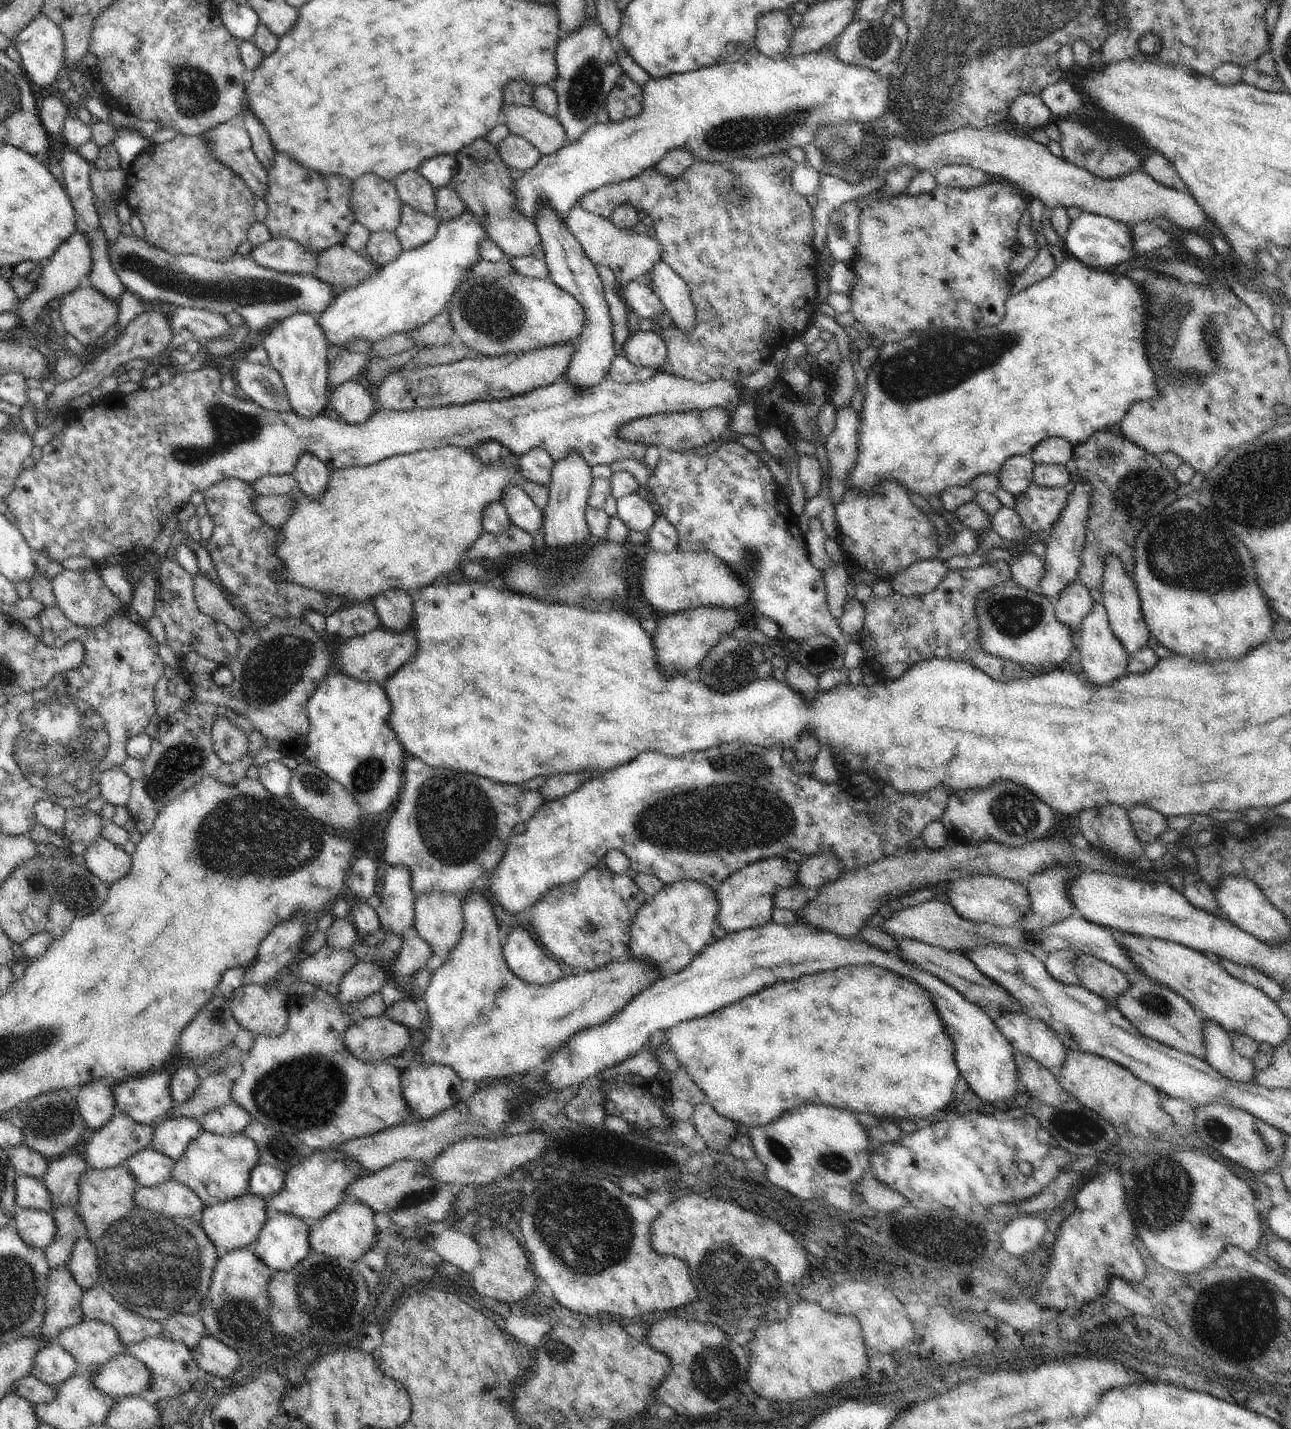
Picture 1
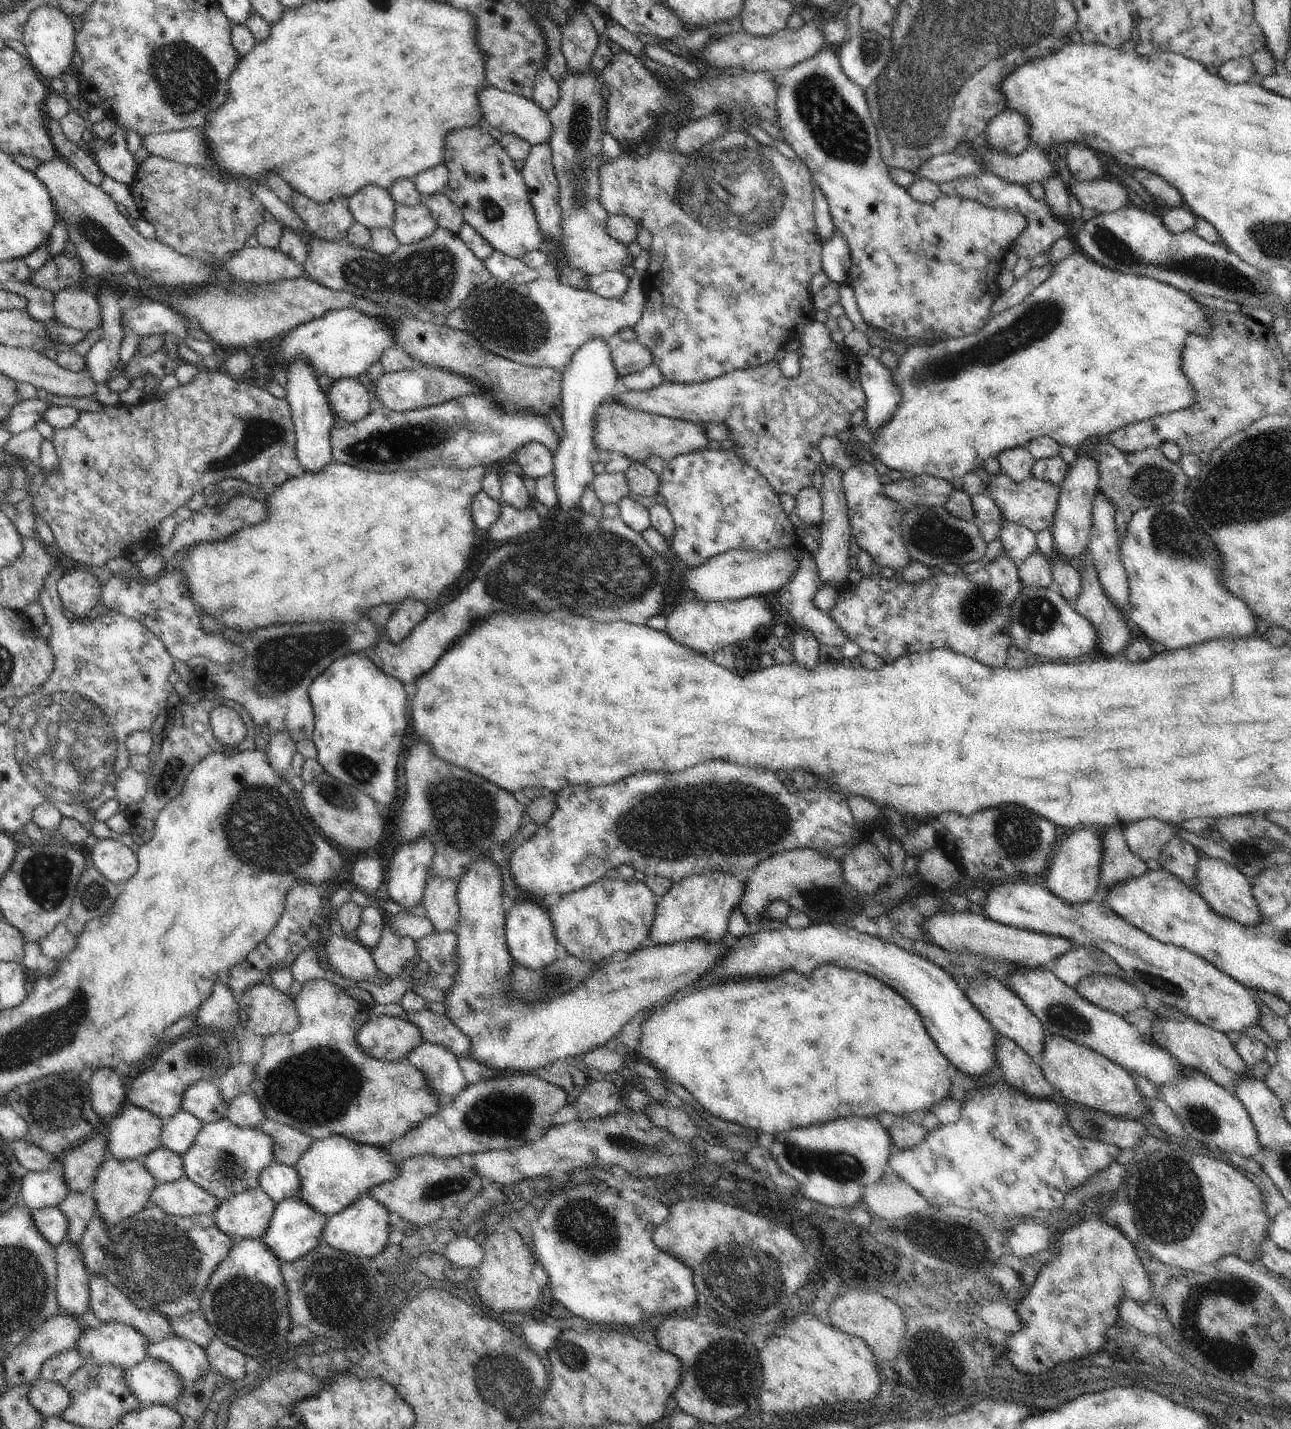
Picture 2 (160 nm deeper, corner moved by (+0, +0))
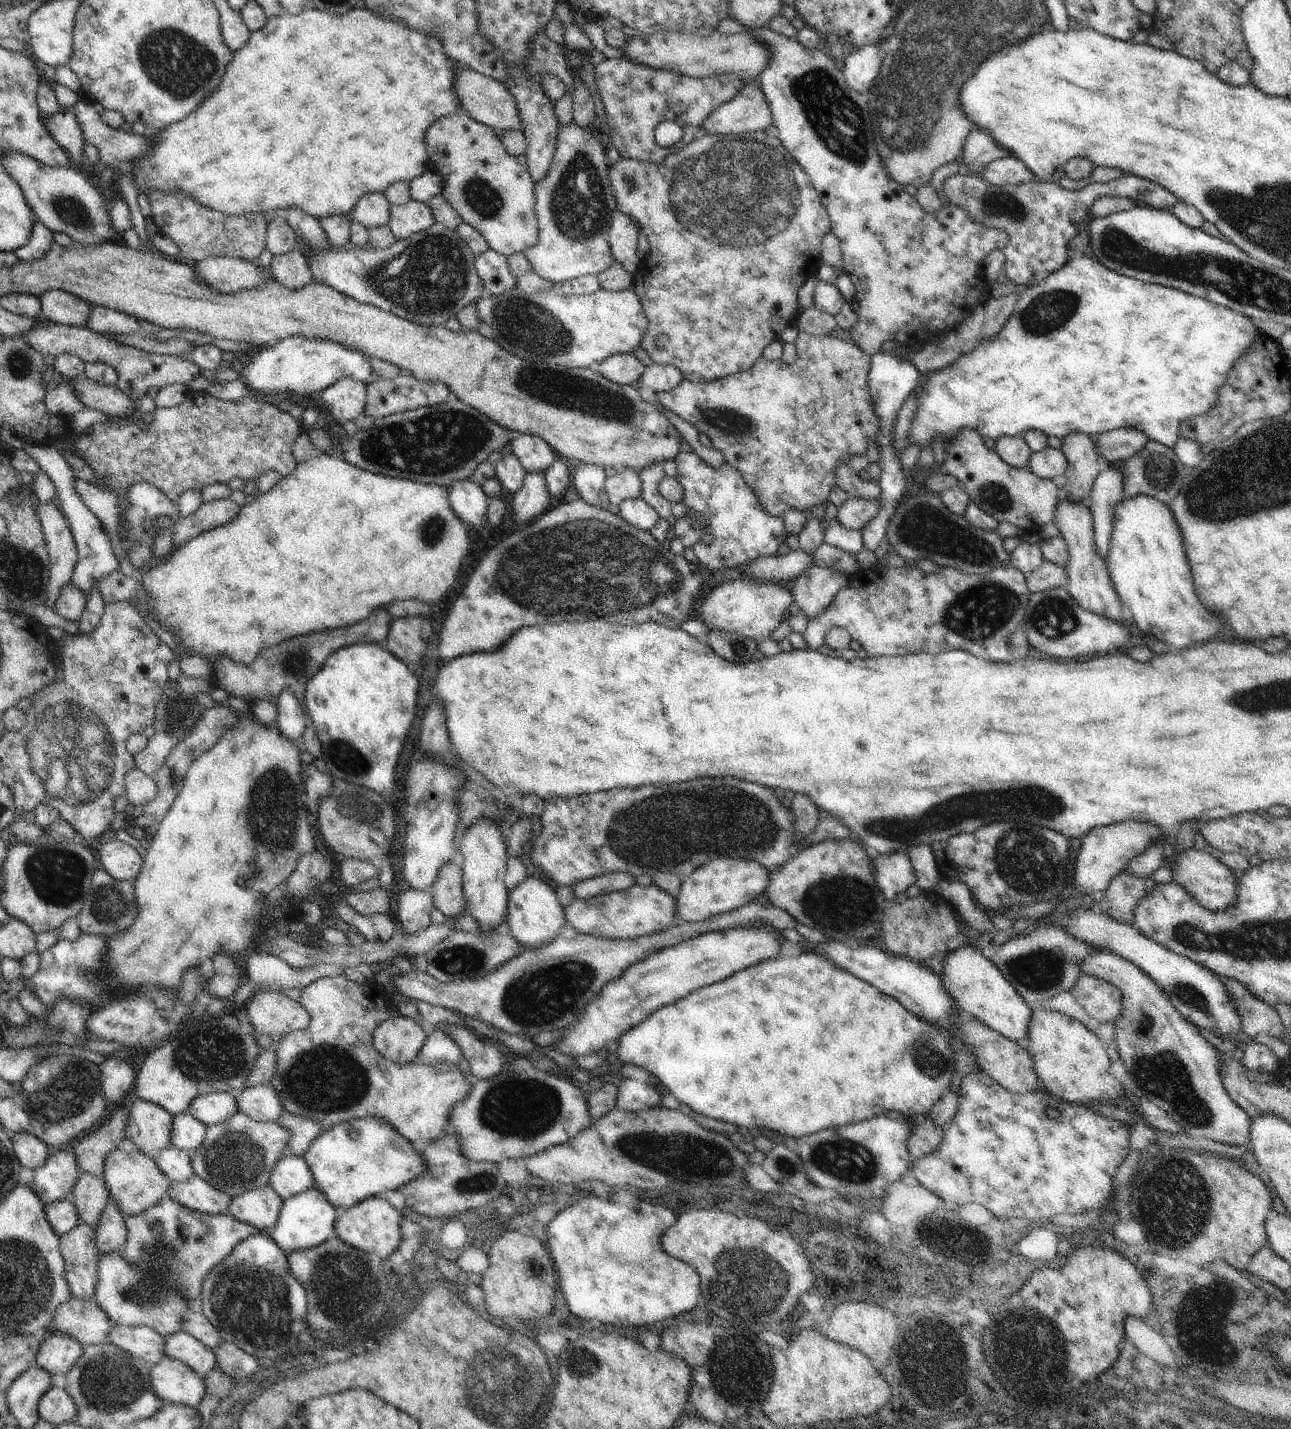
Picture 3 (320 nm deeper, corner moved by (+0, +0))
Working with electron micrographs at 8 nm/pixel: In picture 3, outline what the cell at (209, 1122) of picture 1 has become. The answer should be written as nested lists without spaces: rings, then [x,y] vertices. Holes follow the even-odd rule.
[[[270,1083],[246,1087],[236,1099],[239,1110],[257,1121],[277,1121],[285,1112],[280,1095]]]

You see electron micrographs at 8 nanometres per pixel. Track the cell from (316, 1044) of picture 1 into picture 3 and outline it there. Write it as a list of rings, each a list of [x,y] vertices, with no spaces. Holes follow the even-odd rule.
[[[338,975],[335,977],[321,977],[310,984],[307,984],[302,988],[302,996],[300,1002],[310,1013],[310,1022],[305,1029],[300,1029],[294,1032],[289,1032],[287,1035],[282,1036],[282,1040],[279,1042],[277,1048],[277,1065],[275,1068],[274,1076],[271,1078],[270,1084],[274,1087],[274,1090],[280,1095],[282,1099],[285,1112],[297,1114],[303,1116],[305,1119],[312,1119],[316,1121],[321,1127],[322,1132],[326,1132],[328,1129],[334,1128],[337,1124],[351,1121],[352,1119],[363,1119],[366,1117],[382,1117],[388,1119],[405,1139],[409,1141],[424,1140],[428,1143],[440,1138],[447,1129],[451,1122],[451,1112],[453,1108],[459,1102],[462,1102],[465,1098],[468,1098],[472,1085],[466,1078],[466,1074],[460,1069],[459,1065],[453,1065],[452,1063],[442,1063],[441,1066],[436,1065],[418,1065],[416,1062],[407,1065],[401,1065],[397,1062],[387,1059],[382,1056],[373,1045],[372,1033],[376,1030],[379,1024],[382,1024],[385,1020],[389,1019],[390,1010],[388,1010],[388,996],[386,996],[384,990],[378,990],[374,988],[372,983],[370,985],[367,982],[358,983],[346,978],[346,975]]]

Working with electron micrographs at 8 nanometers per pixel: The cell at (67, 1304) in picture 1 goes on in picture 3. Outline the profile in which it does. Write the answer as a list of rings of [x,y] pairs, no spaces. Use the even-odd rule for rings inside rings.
[[[80,1223],[74,1230],[67,1232],[59,1242],[62,1256],[65,1260],[65,1275],[72,1297],[88,1300],[95,1296],[98,1284],[99,1250],[95,1229],[86,1223]]]

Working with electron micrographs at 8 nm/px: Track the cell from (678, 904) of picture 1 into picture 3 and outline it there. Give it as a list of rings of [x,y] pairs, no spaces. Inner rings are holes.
[[[724,857],[708,861],[683,879],[680,892],[675,898],[678,922],[699,923],[713,916],[738,910],[764,894],[769,880],[770,870],[754,859]]]

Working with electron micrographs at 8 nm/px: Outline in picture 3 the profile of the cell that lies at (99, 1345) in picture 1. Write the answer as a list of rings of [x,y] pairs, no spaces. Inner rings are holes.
[[[116,1324],[107,1336],[114,1343],[137,1359],[145,1360],[151,1367],[158,1364],[165,1354],[165,1337],[150,1325],[129,1327]]]

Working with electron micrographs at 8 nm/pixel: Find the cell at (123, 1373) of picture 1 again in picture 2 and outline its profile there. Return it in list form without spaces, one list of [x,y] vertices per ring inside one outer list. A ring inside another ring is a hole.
[[[148,1355],[141,1363],[125,1370],[125,1383],[142,1407],[160,1403],[175,1408],[183,1395],[183,1380],[161,1360]]]

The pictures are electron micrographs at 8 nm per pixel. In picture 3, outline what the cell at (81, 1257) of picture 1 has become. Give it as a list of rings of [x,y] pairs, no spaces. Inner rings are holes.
[[[110,1197],[100,1222],[94,1228],[100,1256],[122,1250],[127,1236],[125,1219],[119,1202]]]

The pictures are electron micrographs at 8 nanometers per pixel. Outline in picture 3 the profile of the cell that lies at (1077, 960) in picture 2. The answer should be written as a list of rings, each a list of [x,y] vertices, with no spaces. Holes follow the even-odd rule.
[[[1100,951],[1090,955],[1082,964],[1084,975],[1096,975],[1111,982],[1122,991],[1121,1015],[1115,1022],[1115,1044],[1121,1061],[1126,1068],[1126,1078],[1121,1084],[1126,1094],[1134,1094],[1136,1098],[1152,1102],[1162,1111],[1169,1114],[1182,1128],[1182,1132],[1192,1137],[1211,1138],[1222,1144],[1248,1147],[1251,1120],[1227,1093],[1223,1083],[1222,1053],[1200,1034],[1193,1025],[1172,1004],[1164,989],[1152,980],[1136,964],[1119,954],[1110,951]]]

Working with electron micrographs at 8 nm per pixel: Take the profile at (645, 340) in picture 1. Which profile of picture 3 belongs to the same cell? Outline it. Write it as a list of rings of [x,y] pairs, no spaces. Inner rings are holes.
[[[618,353],[605,358],[595,369],[612,382],[636,386],[645,366],[634,353]]]

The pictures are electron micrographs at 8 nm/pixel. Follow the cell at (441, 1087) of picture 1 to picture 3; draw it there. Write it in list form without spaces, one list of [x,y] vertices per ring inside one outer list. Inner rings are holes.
[[[436,1028],[427,1036],[415,1062],[418,1065],[430,1066],[441,1066],[442,1063],[458,1065],[463,1059],[463,1050],[458,1043],[446,1031]]]

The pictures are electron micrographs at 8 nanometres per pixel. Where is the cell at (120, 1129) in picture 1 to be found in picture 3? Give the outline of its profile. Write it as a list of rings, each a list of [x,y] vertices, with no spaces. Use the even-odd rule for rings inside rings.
[[[136,1101],[130,1107],[125,1138],[151,1157],[171,1144],[175,1116],[150,1101]]]

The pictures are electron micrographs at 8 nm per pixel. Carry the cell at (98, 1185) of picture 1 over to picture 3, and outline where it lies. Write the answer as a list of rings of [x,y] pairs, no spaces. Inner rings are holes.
[[[126,1138],[106,1157],[102,1177],[111,1197],[119,1202],[125,1217],[146,1212],[150,1207],[156,1206],[164,1199],[172,1184],[156,1164],[155,1157],[142,1152]]]

